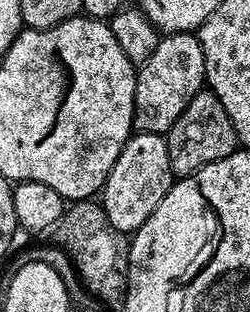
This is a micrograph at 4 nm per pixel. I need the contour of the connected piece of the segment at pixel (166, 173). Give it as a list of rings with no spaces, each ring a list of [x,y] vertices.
[[[135,131],[126,141],[124,150],[120,150],[120,158],[116,158],[116,166],[106,179],[106,185],[100,193],[102,209],[108,214],[108,222],[116,226],[118,232],[133,234],[160,206],[160,198],[168,194],[172,183],[170,159],[165,135],[156,132]]]

